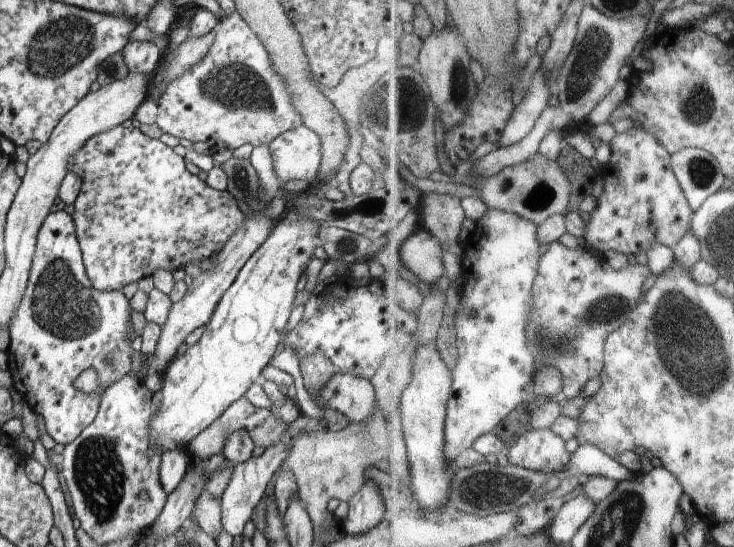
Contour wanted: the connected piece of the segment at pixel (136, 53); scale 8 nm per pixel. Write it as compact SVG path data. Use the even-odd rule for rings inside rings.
M129 42L121 51L124 65L130 73L151 75L162 60L162 54L154 43Z

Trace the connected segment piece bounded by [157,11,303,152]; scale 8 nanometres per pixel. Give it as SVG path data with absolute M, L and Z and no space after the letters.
M235 11L232 15L228 15L220 20L219 24L213 29L213 31L215 32L215 40L211 45L210 51L207 52L206 57L203 57L198 64L190 67L187 72L181 73L180 77L174 79L159 98L157 104L157 123L160 130L162 130L162 133L174 135L175 137L178 137L178 139L188 139L192 143L199 141L206 142L213 152L224 148L234 151L248 144L250 144L254 149L261 145L269 146L278 136L280 136L280 134L297 128L299 125L303 125L300 114L294 107L293 100L291 99L286 84L273 70L273 63L270 61L268 52L264 49L264 46L257 38L257 35L248 27L248 24L246 24L237 12Z

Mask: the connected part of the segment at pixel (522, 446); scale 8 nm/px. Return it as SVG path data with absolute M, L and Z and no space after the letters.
M534 429L524 434L518 443L507 451L514 465L533 469L546 475L556 475L569 468L575 453L568 450L568 440L551 429Z

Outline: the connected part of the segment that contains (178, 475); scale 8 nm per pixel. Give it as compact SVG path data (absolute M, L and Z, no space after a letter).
M175 449L162 454L159 478L163 492L167 496L180 485L188 470L190 470L190 464L191 459L185 450Z

